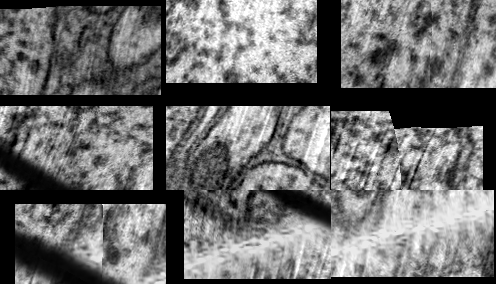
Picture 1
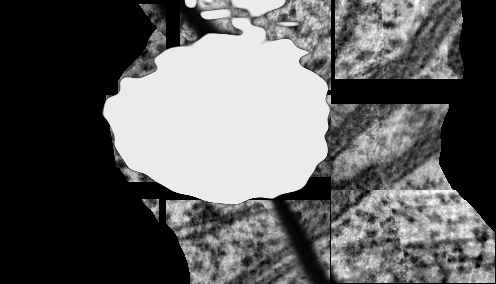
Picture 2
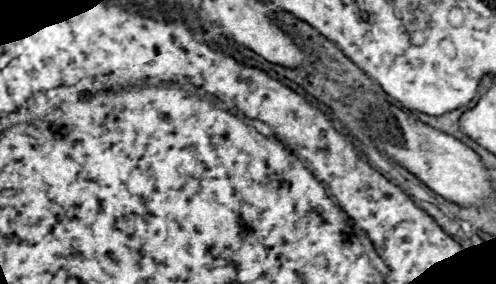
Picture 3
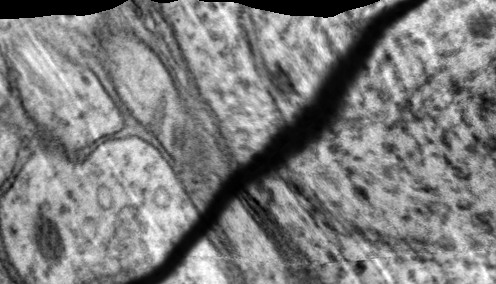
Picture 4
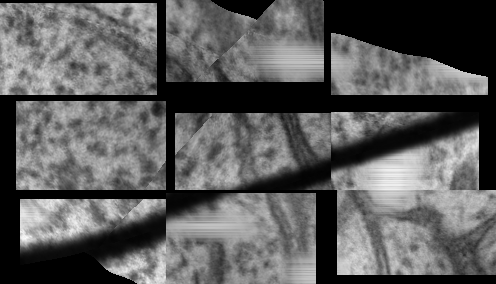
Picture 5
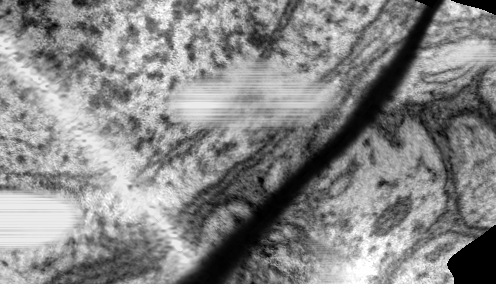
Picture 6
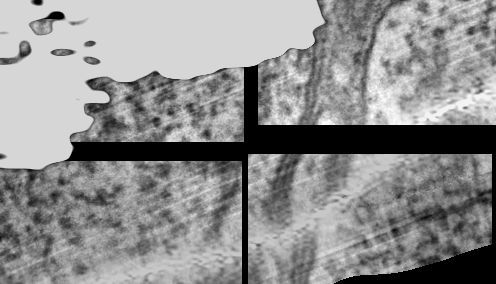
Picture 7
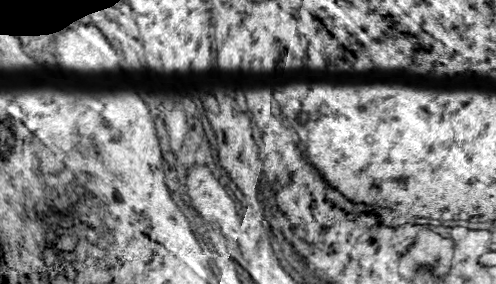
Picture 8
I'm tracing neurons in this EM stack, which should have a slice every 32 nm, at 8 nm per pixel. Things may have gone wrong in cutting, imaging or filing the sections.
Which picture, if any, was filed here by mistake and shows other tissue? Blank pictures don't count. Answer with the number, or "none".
none

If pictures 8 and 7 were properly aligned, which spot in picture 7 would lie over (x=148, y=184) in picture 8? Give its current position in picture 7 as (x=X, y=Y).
(x=383, y=111)

